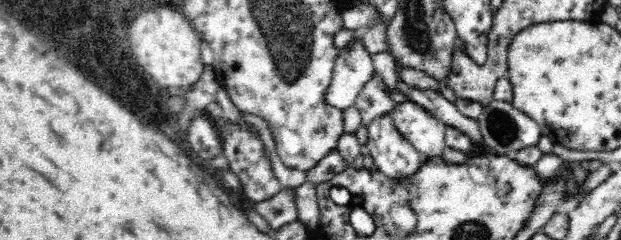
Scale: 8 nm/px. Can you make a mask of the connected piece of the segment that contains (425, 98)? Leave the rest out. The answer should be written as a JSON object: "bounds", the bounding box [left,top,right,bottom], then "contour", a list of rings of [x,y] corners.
{"bounds":[396,78,483,146],"contour":[[[398,78],[396,81],[398,92],[409,100],[415,102],[431,112],[436,118],[444,121],[444,124],[464,131],[473,140],[474,145],[481,146],[483,144],[482,133],[479,131],[479,126],[476,120],[464,116],[457,106],[448,101],[441,93],[430,89],[419,89],[412,87]]]}

